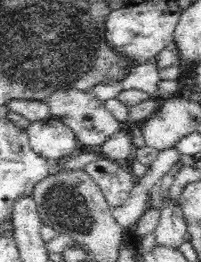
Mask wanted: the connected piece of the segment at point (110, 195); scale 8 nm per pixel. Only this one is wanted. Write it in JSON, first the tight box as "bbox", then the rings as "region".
{"bbox":[84,158,134,209],"region":[[[99,158],[87,163],[84,171],[103,191],[111,209],[121,206],[127,200],[129,192],[134,186],[129,171],[123,165],[119,166],[117,161],[113,162],[113,159]]]}

